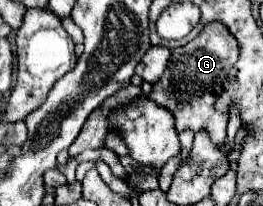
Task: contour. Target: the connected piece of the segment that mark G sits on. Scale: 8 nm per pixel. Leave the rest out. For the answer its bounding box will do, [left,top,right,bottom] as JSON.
[149,23,239,143]

